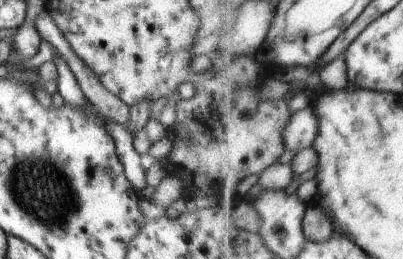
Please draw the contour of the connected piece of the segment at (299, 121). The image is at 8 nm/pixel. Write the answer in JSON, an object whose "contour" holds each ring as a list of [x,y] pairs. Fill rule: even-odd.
{"contour":[[[310,105],[308,109],[304,109],[300,113],[295,113],[288,124],[286,133],[284,133],[288,151],[293,150],[297,155],[298,151],[312,147],[318,137],[318,127],[320,127],[320,119],[316,115],[314,105]]]}

